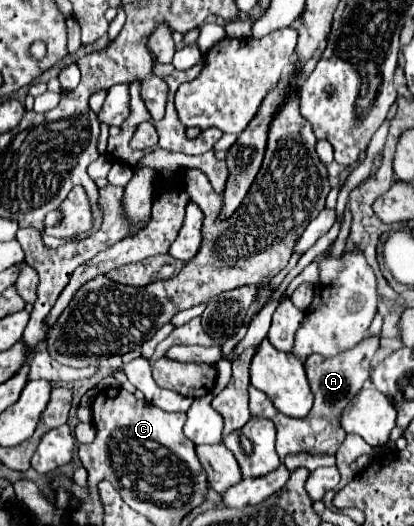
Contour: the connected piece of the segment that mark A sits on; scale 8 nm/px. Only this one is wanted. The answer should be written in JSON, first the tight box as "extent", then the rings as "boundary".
{"extent":[248,337,378,459],"boundary":[[[366,337],[356,347],[344,353],[338,353],[336,357],[320,357],[320,355],[308,357],[304,367],[306,367],[310,389],[314,393],[314,405],[312,405],[312,411],[302,419],[288,417],[274,409],[266,393],[262,393],[250,384],[248,392],[251,416],[274,421],[277,429],[276,451],[280,459],[286,457],[288,453],[300,453],[300,451],[326,453],[326,455],[336,453],[336,449],[346,437],[344,429],[340,429],[340,413],[344,405],[348,405],[354,393],[360,391],[364,381],[370,377],[370,361],[376,351],[378,351],[378,337]]]}

